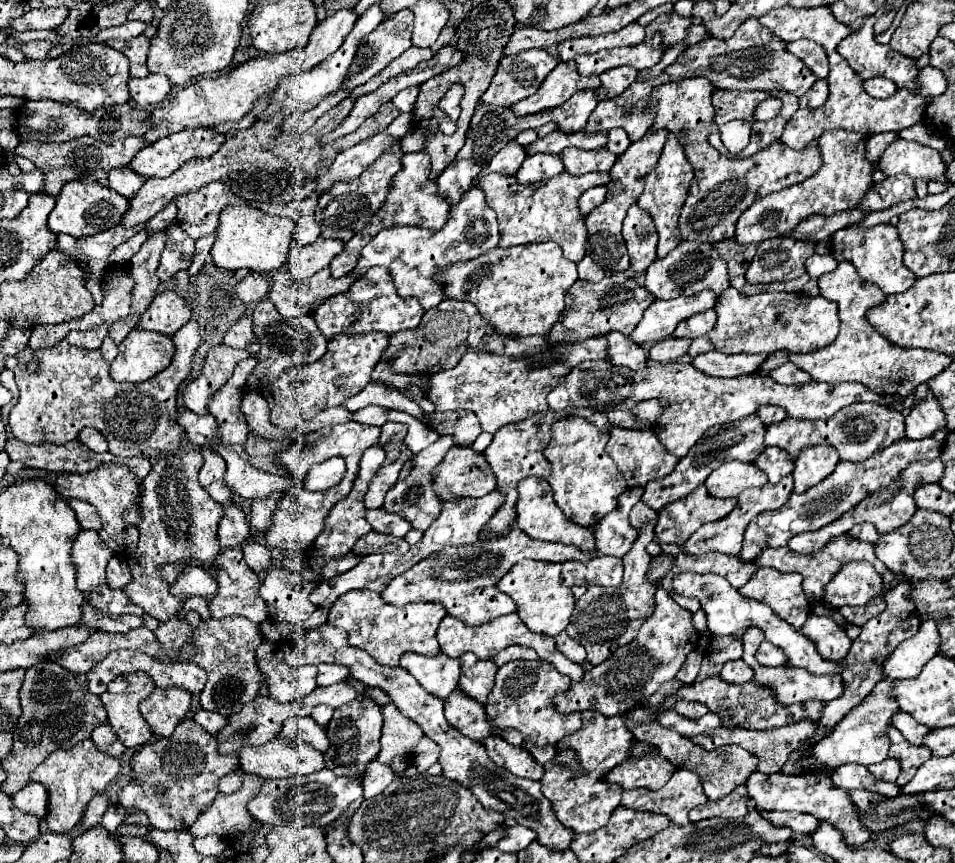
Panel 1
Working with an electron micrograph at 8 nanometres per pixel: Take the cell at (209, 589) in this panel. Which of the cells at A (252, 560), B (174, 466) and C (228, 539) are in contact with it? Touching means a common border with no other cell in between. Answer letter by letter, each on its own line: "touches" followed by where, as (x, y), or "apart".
A: apart
B: touches (206, 572)
C: apart

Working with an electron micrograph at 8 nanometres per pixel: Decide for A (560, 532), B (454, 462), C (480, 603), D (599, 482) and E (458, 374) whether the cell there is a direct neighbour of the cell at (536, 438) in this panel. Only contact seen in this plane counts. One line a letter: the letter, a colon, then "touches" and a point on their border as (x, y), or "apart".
A: touches (518, 493)
B: touches (491, 469)
C: touches (494, 538)
D: touches (551, 436)
E: touches (521, 420)

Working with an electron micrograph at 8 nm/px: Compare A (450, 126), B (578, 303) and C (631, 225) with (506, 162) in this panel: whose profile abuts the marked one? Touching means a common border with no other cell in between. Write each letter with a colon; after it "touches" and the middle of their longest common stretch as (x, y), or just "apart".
A: apart
B: apart
C: apart

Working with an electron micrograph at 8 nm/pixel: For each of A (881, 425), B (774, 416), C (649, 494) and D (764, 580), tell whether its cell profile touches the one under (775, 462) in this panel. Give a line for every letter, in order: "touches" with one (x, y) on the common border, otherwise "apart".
A: touches (782, 449)
B: apart
C: touches (757, 454)
D: apart

